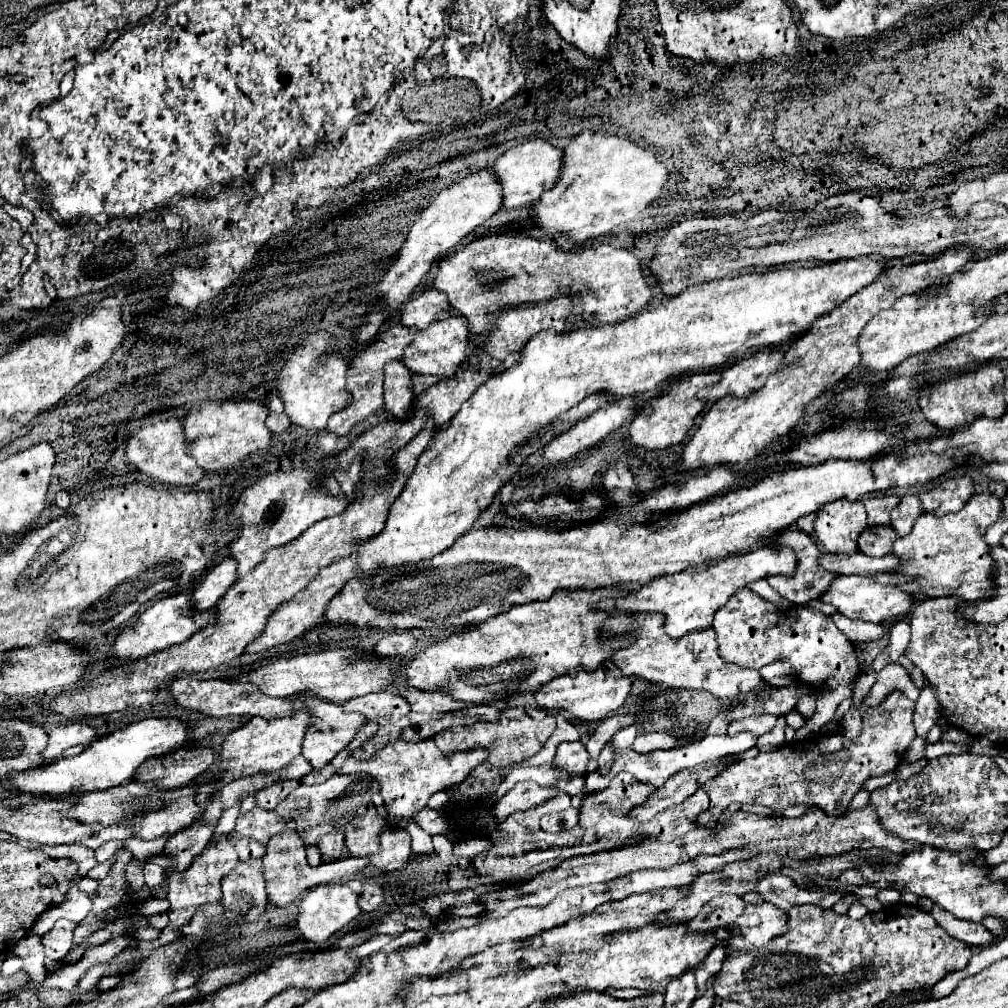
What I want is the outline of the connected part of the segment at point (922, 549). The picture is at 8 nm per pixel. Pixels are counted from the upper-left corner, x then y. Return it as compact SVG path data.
M973 495L961 511L947 513L943 517L921 513L913 531L899 537L893 545L893 555L899 559L895 573L915 577L927 597L957 595L965 601L975 601L989 595L993 591L993 561L987 553L983 535L999 515L1001 501L993 495Z

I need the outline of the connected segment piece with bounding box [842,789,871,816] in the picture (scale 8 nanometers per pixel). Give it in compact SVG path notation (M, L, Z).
M861 789L852 799L849 807L842 813L843 816L849 815L851 811L863 808L869 802L871 793L866 789Z

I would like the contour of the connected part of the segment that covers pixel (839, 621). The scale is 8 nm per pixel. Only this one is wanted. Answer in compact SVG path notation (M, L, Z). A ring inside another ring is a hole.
M833 613L833 623L853 641L853 643L861 643L861 641L879 641L883 637L883 629L877 623L867 623L861 619L849 619L841 613Z

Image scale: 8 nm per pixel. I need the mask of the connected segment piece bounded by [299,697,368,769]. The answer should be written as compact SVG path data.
M299 697L303 703L303 709L309 713L311 725L305 731L303 739L303 757L311 763L313 769L325 767L353 737L364 731L368 721L359 713L353 712L347 715L340 704L319 699L319 697Z

